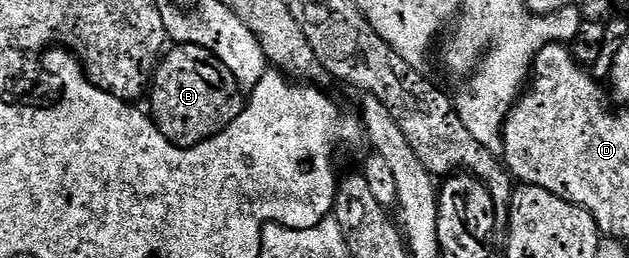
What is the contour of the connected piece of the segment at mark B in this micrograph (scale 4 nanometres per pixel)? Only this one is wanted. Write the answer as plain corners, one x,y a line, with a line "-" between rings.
177,43
158,61
148,88
149,100
148,112
160,134
185,149
223,132
240,118
248,103
242,85
216,54
198,45

